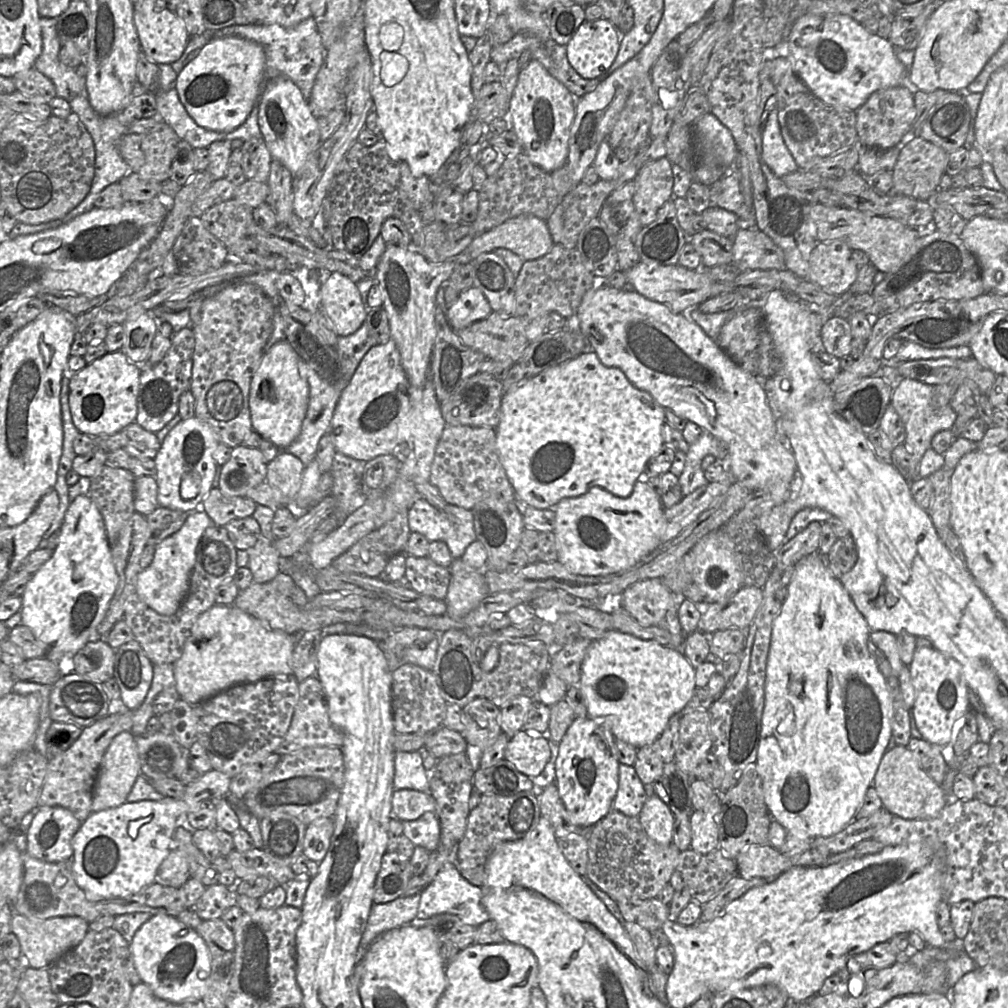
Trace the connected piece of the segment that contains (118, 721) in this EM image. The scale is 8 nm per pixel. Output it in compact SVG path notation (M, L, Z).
M120 710L109 713L94 724L83 728L81 735L66 751L49 761L38 807L61 806L84 822L92 812L94 784L103 756L113 738L121 732L130 732L133 727L132 711Z

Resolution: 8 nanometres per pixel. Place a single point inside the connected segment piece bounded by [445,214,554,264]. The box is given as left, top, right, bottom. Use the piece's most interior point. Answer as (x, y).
(528, 236)

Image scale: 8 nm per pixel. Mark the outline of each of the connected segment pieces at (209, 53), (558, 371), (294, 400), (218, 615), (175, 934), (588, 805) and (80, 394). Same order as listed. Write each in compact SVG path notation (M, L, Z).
M240 37L213 38L177 76L175 89L188 114L201 127L231 132L245 122L267 80L264 48Z
M583 352L560 365L548 368L536 376L512 386L501 399L500 420L495 428L496 448L509 481L515 492L525 505L539 509L554 508L566 497L577 497L588 492L593 486L599 486L615 496L626 498L633 492L636 481L642 477L648 460L655 455L664 444L662 427L665 424L666 410L660 406L650 394L637 389L631 384L619 368L604 366L595 352Z
M286 340L275 343L264 353L254 373L249 392L249 408L253 430L262 438L284 450L299 436L309 402L309 385L300 376L299 356Z
M214 605L202 613L192 627L181 657L174 663L174 686L180 699L197 705L233 686L265 678L291 676L291 658L299 635L271 629L257 618L232 605Z
M152 915L129 943L130 959L143 983L160 999L171 1003L199 1002L206 991L211 972L206 943L193 929L176 917Z
M576 718L559 744L555 782L559 796L577 826L594 826L612 809L618 789L619 761L609 721Z
M122 351L106 353L87 364L69 382L69 406L74 425L80 433L97 436L115 434L136 420L140 387L140 367L132 363Z

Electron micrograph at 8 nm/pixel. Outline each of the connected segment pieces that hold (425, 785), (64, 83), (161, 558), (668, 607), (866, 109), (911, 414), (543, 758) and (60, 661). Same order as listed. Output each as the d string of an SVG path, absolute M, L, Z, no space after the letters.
M420 751L395 753L393 779L395 790L411 789L430 793L429 773L423 767L423 756Z
M40 17L42 51L34 62L34 68L49 78L58 97L68 102L75 96L87 95L86 77L78 75L75 68L64 65L59 59L61 43L56 25L57 18Z
M202 509L188 513L179 531L155 545L152 563L137 576L135 593L158 614L173 615L190 589L190 576L196 561L197 546L208 527L215 526Z
M660 578L639 580L628 586L620 594L620 606L644 627L659 627L670 632L672 639L670 647L681 649L687 634L683 631L679 618L678 606L684 600L677 596L663 583Z
M905 86L880 89L856 110L858 140L865 146L888 149L896 146L912 129L916 117L914 93Z
M903 378L892 392L890 403L904 424L906 430L904 445L916 465L916 470L923 454L931 447L934 435L942 430L950 430L957 418L950 404L941 409L933 406L933 391L932 385L911 378Z
M523 729L510 738L504 753L504 759L527 776L540 775L550 757L549 734L533 736Z
M88 495L77 496L69 505L60 527L60 539L51 558L33 574L22 595L21 624L27 626L45 645L45 657L58 664L63 674L70 673L72 657L87 643L98 640L97 629L103 621L119 583L104 521Z

